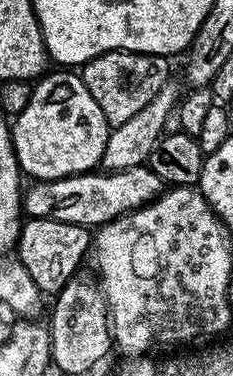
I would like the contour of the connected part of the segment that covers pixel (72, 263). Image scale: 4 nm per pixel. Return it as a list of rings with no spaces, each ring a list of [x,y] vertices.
[[[30,217],[23,220],[16,246],[16,260],[28,271],[32,283],[44,295],[57,295],[72,278],[79,276],[82,260],[92,249],[92,233],[85,225],[59,219]]]

